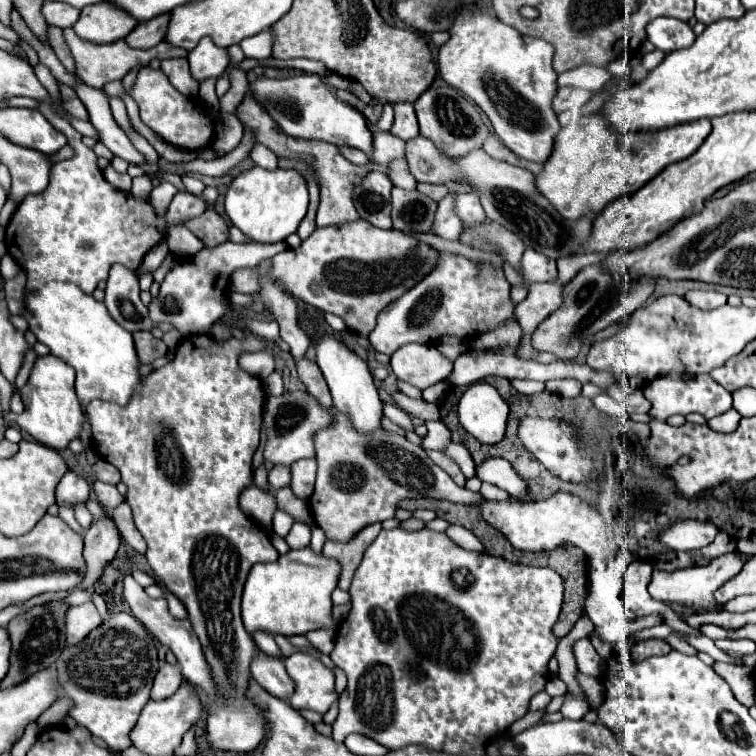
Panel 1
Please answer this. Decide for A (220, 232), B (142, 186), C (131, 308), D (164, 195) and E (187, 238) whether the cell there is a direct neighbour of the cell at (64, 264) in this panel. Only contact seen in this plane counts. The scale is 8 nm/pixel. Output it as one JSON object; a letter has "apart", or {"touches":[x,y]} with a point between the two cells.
{"A":{"touches":[194,217]},"B":{"touches":[137,197]},"C":{"touches":[122,265]},"D":{"touches":[153,207]},"E":{"touches":[170,224]}}

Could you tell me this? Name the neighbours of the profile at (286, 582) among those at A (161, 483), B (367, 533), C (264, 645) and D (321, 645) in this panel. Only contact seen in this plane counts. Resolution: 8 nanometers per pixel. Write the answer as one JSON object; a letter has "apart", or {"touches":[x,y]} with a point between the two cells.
{"A":{"touches":[242,592]},"B":{"touches":[337,562]},"C":{"touches":[264,631]},"D":{"touches":[321,629]}}

